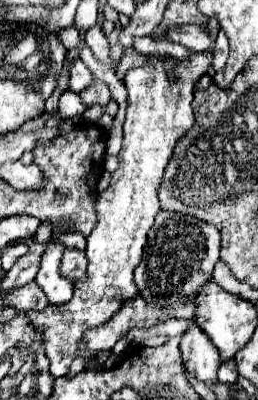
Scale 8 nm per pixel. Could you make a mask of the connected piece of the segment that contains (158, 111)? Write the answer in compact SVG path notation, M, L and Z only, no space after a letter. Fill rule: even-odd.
M206 51L192 53L190 59L184 59L176 67L154 57L146 67L130 69L126 73L124 83L128 89L128 109L124 119L124 145L118 153L120 167L112 173L110 187L98 193L98 223L88 235L86 277L74 283L76 291L68 303L50 305L44 311L28 311L34 327L44 331L46 357L50 359L50 373L54 377L64 377L70 371L72 359L78 355L78 347L88 329L108 323L124 303L134 301L138 295L134 269L142 259L146 235L160 211L158 189L176 143L194 125L194 85L210 65L212 53ZM166 71L172 71L178 77L178 83L170 83Z

